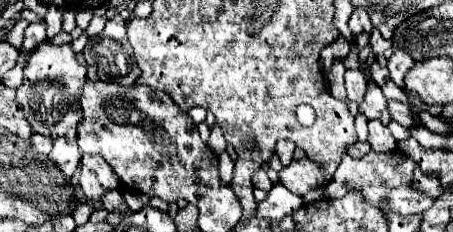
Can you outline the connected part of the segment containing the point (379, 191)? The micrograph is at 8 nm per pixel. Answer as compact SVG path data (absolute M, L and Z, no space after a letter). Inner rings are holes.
M400 150L398 152L386 152L386 154L368 152L364 158L358 158L358 160L350 158L346 154L346 156L342 156L342 162L340 162L332 182L326 186L324 194L328 198L342 198L346 192L358 190L374 206L380 206L382 200L388 200L392 210L400 212L401 215L422 214L432 206L432 200L428 196L416 192L414 188L410 188L414 166L416 166L416 162L410 160L410 156L406 156Z

